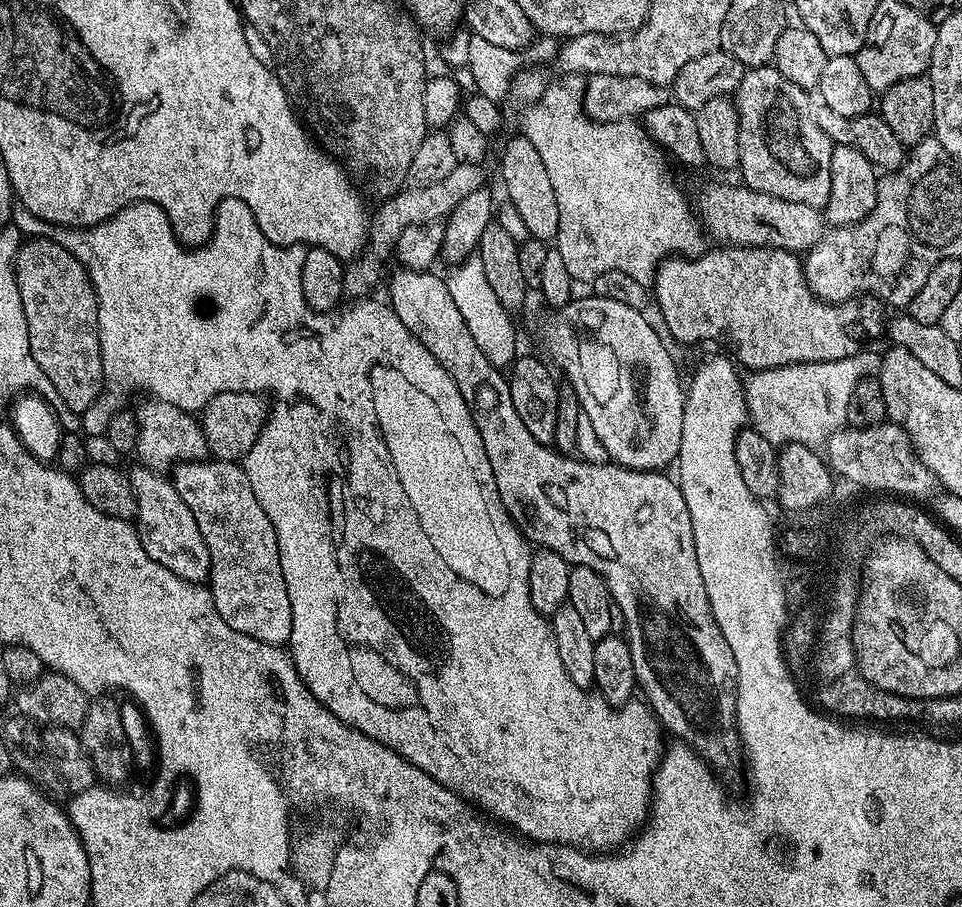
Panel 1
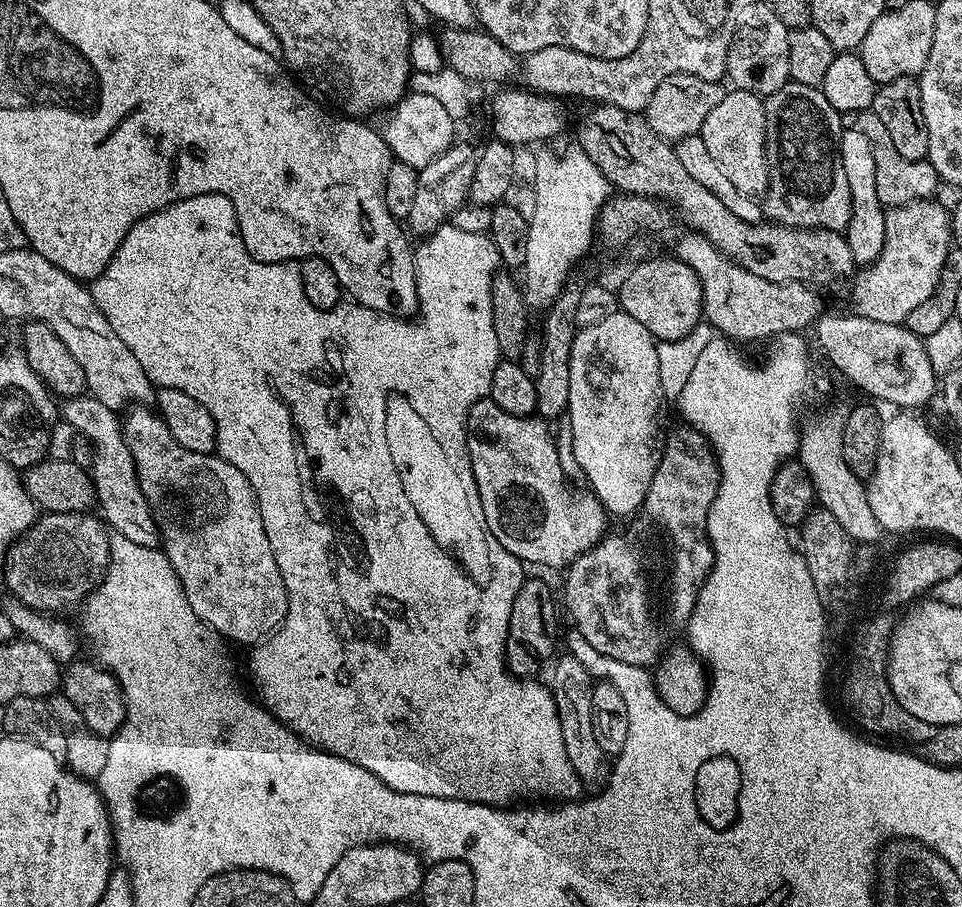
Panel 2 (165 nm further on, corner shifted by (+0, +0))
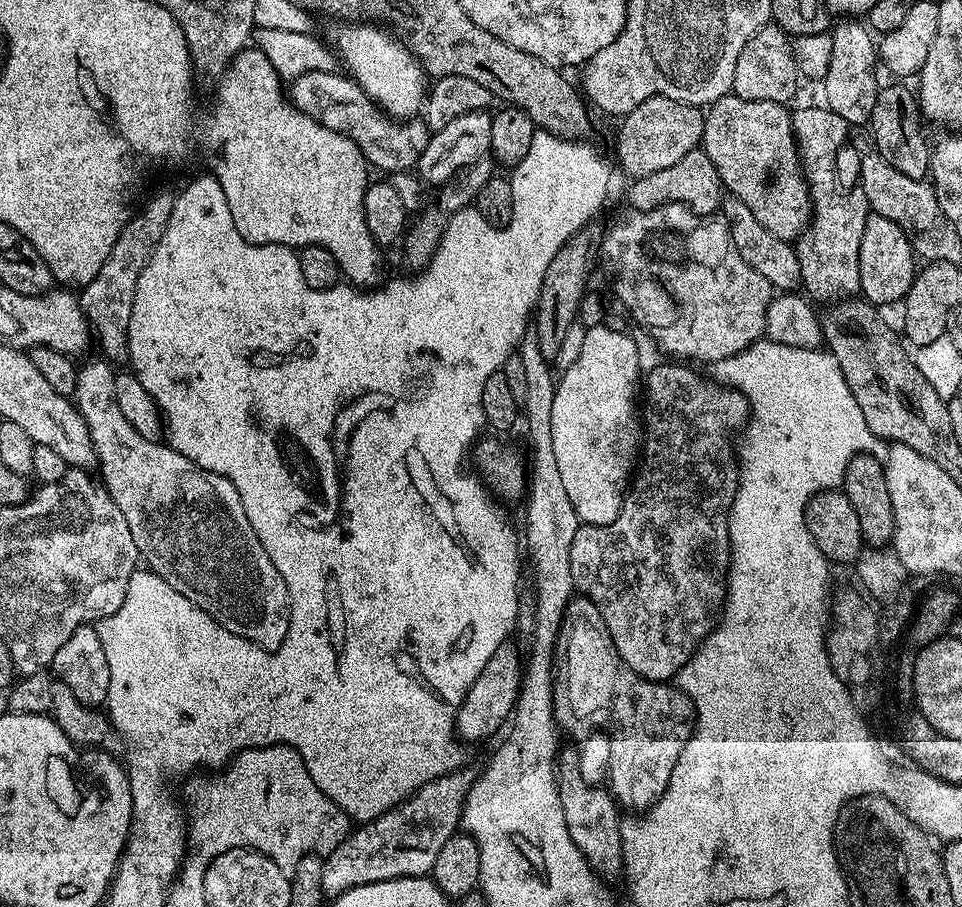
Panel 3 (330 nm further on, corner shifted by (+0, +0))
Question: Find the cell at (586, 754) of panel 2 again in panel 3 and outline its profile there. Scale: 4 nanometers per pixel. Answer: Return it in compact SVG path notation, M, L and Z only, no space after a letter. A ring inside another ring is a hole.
M575 747L564 748L560 752L558 787L562 814L566 818L570 838L574 838L574 846L578 846L580 853L588 859L588 866L593 872L604 878L619 877L624 867L620 833L621 809L617 805L615 796L607 787L587 784L584 781L580 769L580 753Z

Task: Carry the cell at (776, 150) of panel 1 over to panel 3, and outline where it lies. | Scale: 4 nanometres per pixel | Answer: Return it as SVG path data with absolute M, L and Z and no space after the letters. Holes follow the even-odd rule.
M827 106L800 108L797 112L793 111L791 117L792 133L796 136L804 181L808 184L808 195L812 201L808 227L794 244L798 254L800 282L803 291L813 301L839 302L860 292L858 254L862 246L862 230L866 230L866 218L870 214L864 192L853 190L844 196L836 181L836 159L840 156L840 147L843 144L845 147L849 139L850 125Z

